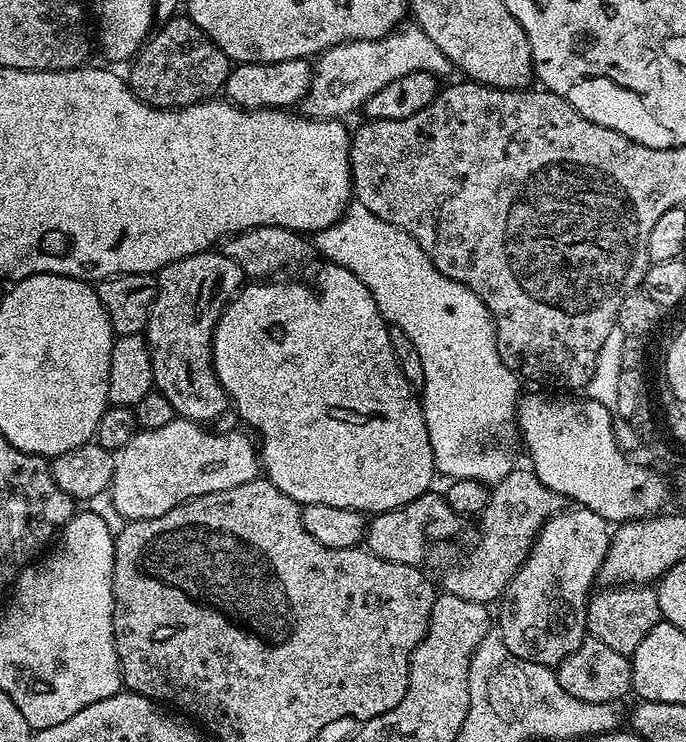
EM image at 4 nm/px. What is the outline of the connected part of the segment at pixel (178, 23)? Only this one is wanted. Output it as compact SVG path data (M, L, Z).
M177 14L171 20L163 21L149 35L130 67L132 73L127 73L126 83L141 102L152 108L185 108L211 100L223 89L230 61L227 54L193 20L187 15Z

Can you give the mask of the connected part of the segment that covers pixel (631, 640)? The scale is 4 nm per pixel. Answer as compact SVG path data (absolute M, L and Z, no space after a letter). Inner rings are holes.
M626 584L623 586L608 586L603 590L597 591L595 595L588 601L585 610L585 626L587 635L591 639L610 646L610 650L618 650L618 654L631 657L634 650L638 650L642 638L646 638L646 634L650 634L650 630L654 630L656 624L661 623L660 607L658 606L658 594L655 587L646 584Z

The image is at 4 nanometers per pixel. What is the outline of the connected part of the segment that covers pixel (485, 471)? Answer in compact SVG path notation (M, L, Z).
M355 202L349 203L338 222L315 233L314 248L319 255L321 252L325 256L325 261L350 270L350 274L354 274L358 282L362 282L366 290L370 290L378 310L389 325L402 329L406 338L410 338L414 350L418 350L424 371L422 403L426 430L430 434L437 473L452 480L477 480L489 486L506 478L506 474L512 472L514 461L508 456L488 456L488 448L484 443L495 428L500 428L507 420L513 419L514 409L522 392L521 381L515 372L504 365L498 354L496 326L478 294L471 292L465 284L447 280L432 265L432 260L424 253L422 246L418 246L418 242L414 242L414 238L406 234L406 230L390 222L382 222L382 218L370 214L366 206Z

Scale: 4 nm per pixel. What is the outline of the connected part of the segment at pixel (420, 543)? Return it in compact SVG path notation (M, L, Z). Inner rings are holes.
M429 490L414 498L414 502L406 502L406 506L375 513L366 524L366 547L378 558L419 565L428 552L428 540L448 540L459 534L460 524L461 516L450 510L447 499L436 490Z

